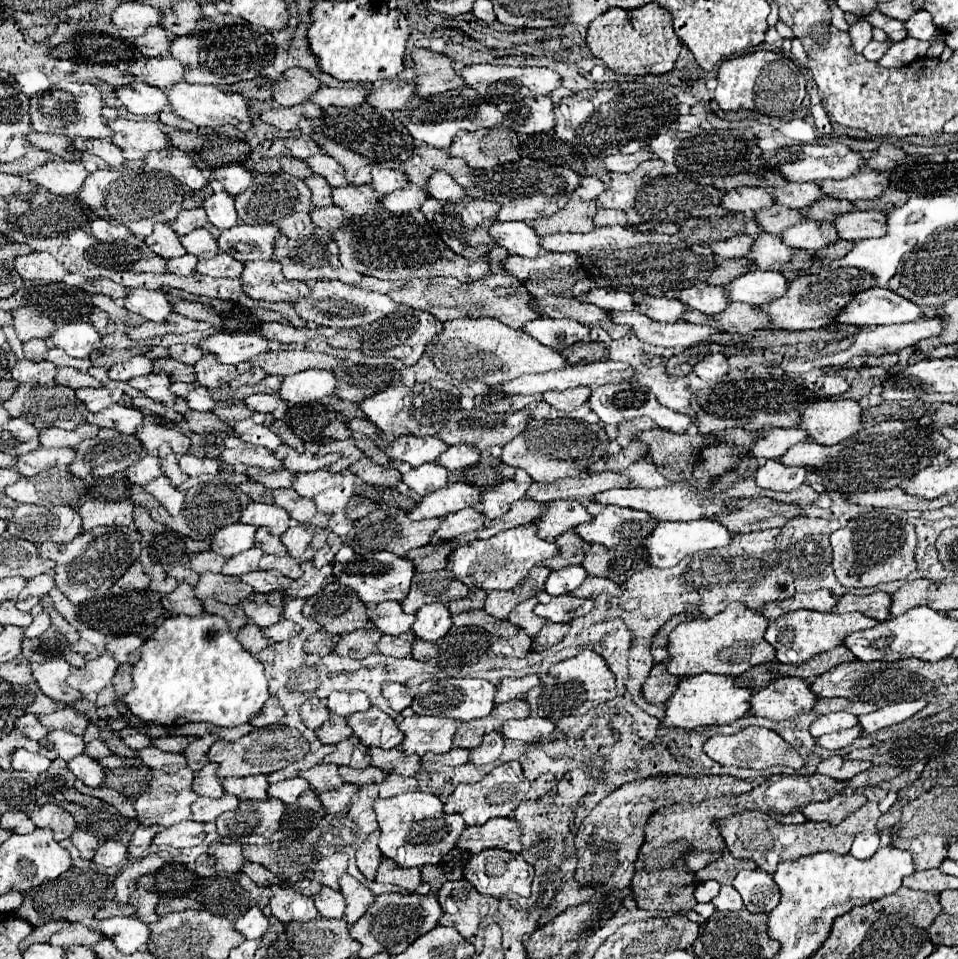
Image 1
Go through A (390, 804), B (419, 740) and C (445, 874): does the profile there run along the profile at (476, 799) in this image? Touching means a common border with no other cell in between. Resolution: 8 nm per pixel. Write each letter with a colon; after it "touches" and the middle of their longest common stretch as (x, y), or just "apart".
A: touches (454, 812)
B: apart
C: apart

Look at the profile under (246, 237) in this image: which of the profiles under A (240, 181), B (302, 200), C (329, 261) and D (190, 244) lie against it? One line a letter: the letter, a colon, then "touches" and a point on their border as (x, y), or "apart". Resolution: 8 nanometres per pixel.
A: apart
B: touches (263, 224)
C: touches (274, 245)
D: touches (218, 245)

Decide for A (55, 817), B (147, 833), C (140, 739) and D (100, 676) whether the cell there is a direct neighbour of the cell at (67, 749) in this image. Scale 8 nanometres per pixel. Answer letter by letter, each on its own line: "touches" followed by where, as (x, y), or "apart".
A: apart
B: apart
C: apart
D: apart

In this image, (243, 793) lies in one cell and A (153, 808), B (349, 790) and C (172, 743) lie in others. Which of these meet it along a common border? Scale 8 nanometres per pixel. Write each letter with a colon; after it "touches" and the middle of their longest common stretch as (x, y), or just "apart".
A: apart
B: apart
C: apart

